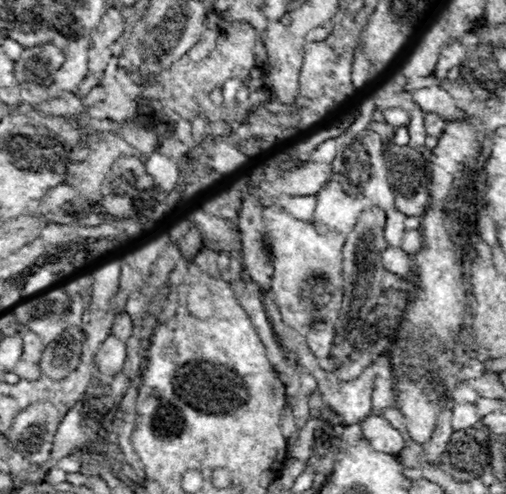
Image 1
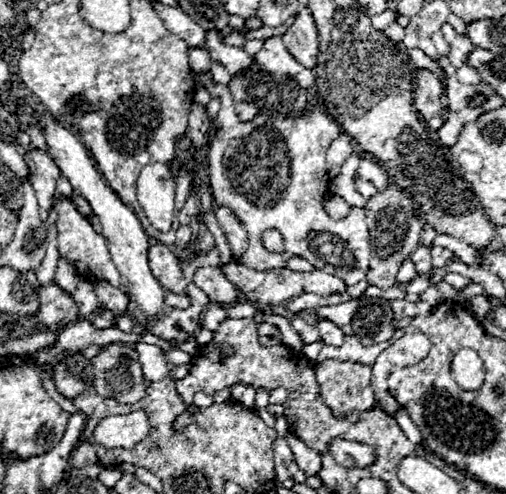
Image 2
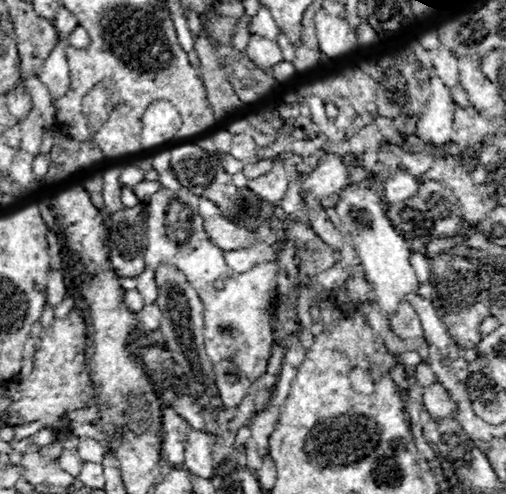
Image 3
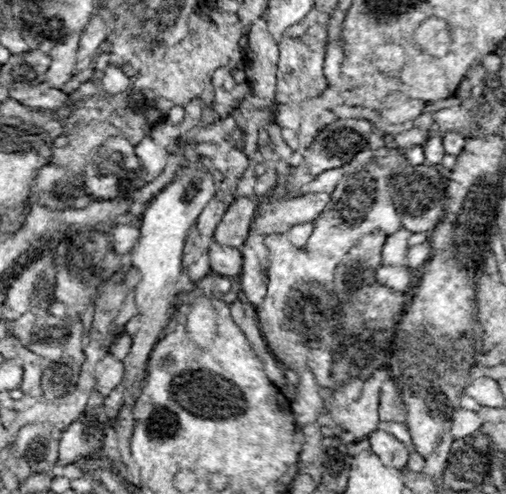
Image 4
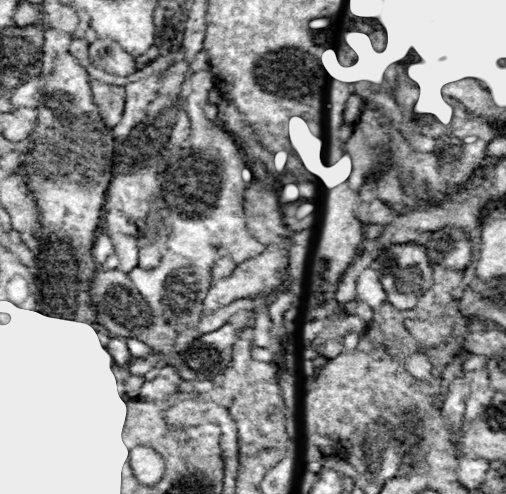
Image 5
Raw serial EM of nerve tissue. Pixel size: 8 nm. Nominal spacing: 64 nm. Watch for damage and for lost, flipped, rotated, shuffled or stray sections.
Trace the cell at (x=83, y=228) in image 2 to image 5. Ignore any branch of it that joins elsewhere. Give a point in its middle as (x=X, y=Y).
(x=371, y=131)

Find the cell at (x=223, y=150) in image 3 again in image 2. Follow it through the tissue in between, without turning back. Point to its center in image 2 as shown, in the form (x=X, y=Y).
(x=330, y=333)

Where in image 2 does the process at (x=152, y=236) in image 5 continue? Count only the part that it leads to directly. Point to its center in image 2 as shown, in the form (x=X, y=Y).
(x=335, y=204)

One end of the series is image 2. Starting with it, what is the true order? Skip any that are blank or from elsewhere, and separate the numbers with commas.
2, 5, 4, 1, 3

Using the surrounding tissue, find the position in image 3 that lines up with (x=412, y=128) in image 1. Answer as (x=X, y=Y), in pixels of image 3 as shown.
(x=116, y=188)

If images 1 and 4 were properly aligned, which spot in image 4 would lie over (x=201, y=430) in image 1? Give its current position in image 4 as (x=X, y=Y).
(x=196, y=433)

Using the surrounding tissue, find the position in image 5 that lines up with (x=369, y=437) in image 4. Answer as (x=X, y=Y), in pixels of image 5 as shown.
(x=135, y=67)

